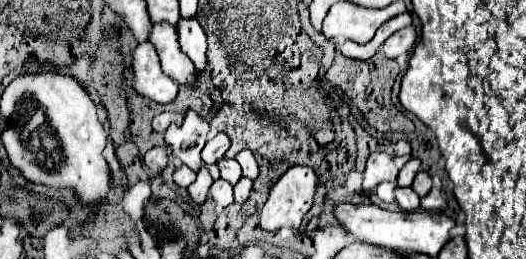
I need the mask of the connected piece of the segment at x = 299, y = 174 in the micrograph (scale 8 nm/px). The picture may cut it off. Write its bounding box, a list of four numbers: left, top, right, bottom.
[260,165,310,231]

